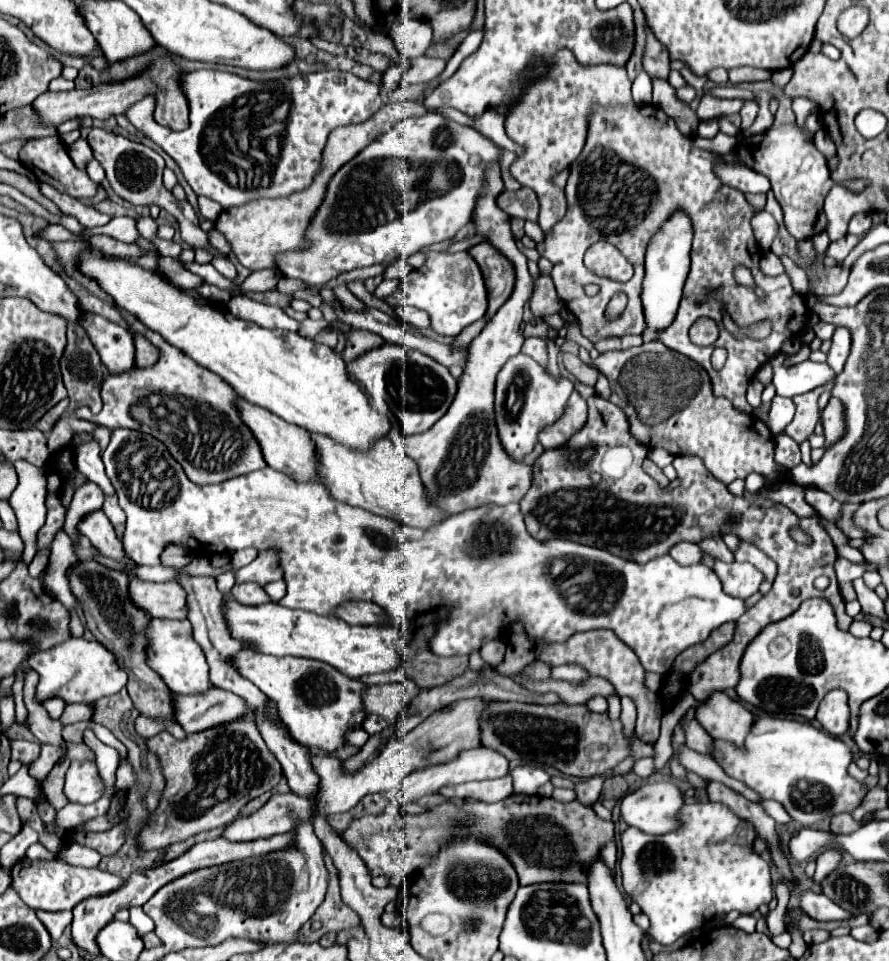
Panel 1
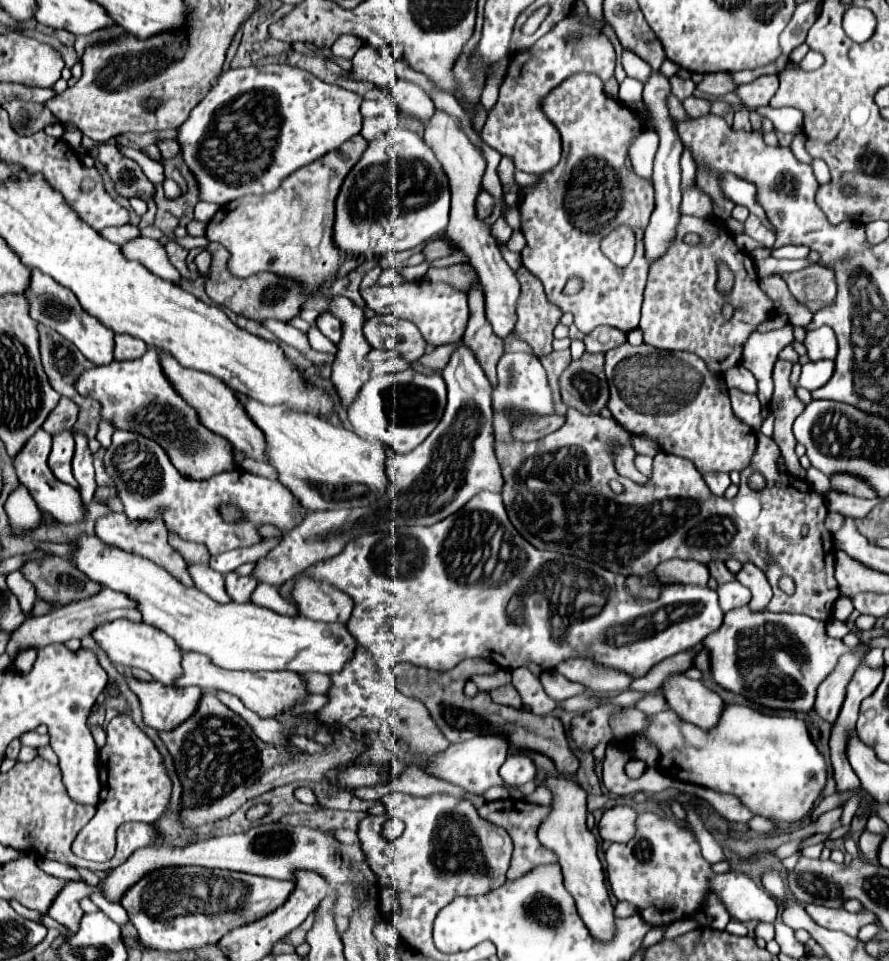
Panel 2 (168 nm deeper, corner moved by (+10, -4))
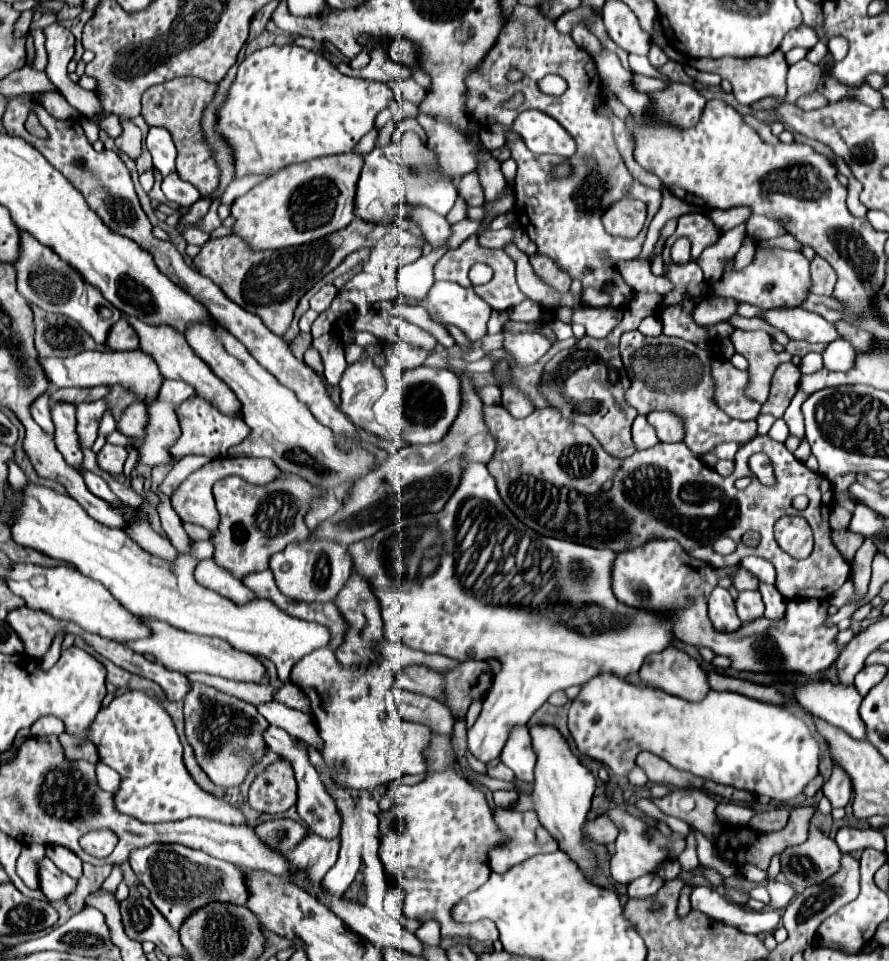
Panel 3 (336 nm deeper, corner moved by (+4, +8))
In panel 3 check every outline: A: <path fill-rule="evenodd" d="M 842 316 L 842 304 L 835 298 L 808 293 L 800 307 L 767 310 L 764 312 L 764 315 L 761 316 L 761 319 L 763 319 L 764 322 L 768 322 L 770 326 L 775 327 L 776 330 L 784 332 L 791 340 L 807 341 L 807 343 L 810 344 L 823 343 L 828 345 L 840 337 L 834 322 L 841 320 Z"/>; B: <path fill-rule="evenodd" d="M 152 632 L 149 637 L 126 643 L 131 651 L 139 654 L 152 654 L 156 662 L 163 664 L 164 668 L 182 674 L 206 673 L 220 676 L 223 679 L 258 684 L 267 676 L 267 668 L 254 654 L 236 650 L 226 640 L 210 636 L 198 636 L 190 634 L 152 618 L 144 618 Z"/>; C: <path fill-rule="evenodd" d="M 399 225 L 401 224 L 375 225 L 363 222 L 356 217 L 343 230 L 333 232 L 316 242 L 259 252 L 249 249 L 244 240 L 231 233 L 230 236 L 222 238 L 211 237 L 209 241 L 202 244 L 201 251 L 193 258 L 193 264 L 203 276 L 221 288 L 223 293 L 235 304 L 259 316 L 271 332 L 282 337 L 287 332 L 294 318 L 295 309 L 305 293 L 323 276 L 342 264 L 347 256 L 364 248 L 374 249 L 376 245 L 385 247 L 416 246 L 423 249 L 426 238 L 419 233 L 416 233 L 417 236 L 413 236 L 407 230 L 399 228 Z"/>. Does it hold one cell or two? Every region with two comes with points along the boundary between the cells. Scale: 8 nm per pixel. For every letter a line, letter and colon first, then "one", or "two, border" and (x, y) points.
A: two, border (800, 307), (813, 311), (833, 323)
B: one
C: one

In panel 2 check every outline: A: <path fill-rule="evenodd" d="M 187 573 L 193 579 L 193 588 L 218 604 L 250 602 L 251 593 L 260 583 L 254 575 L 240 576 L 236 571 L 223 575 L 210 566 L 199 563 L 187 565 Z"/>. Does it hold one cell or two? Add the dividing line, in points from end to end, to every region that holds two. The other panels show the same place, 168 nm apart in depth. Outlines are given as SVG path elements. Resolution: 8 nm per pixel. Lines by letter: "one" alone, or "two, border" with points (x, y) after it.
A: two, border (224, 575), (225, 591), (232, 600)

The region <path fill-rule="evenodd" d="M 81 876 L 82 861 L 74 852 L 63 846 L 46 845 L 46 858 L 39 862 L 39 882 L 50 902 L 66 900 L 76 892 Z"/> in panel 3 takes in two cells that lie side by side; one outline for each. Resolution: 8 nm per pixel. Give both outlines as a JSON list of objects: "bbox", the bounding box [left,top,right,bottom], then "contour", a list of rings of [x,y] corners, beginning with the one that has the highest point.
[{"bbox":[46,845,83,880],"contour":[[[46,845],[46,857],[57,865],[61,872],[79,880],[83,876],[82,861],[68,848],[58,845]]]},{"bbox":[39,857,78,902],"contour":[[[47,857],[39,862],[39,882],[42,893],[50,902],[66,900],[76,892],[78,884],[78,880],[61,872]]]}]

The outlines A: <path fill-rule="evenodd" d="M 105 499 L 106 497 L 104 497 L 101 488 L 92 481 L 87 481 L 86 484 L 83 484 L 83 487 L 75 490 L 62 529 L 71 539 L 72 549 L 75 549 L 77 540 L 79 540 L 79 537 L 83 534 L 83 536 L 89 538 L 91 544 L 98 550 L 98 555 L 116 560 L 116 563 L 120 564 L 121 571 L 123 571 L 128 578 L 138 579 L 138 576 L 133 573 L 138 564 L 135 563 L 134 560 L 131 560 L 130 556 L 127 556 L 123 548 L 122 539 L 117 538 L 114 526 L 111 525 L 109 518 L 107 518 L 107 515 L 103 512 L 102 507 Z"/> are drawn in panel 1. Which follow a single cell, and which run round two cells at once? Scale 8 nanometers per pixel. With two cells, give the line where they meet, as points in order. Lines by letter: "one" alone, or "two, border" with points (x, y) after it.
A: two, border (102, 509), (93, 511), (78, 524), (77, 527), (81, 533)

